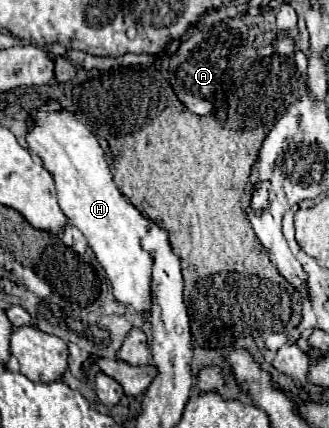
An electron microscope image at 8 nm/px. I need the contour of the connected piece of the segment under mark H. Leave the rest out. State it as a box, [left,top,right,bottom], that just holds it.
[26,98,154,314]

